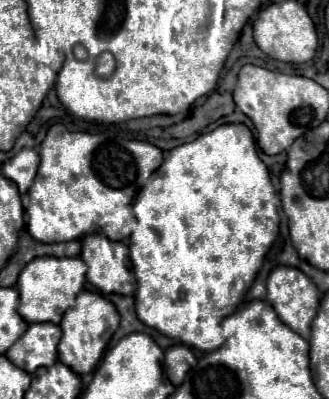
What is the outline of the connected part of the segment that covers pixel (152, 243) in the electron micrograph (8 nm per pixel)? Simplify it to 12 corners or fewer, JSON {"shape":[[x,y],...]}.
{"shape":[[254,135],[165,152],[126,241],[138,319],[224,343],[278,235]]}

